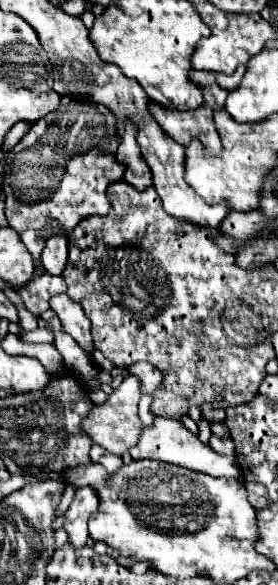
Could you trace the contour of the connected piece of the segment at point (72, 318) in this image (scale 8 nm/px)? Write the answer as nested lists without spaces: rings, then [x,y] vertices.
[[[57,294],[55,298],[51,298],[51,310],[59,316],[63,332],[71,334],[75,338],[75,342],[91,358],[91,350],[93,350],[93,340],[91,340],[91,332],[89,332],[91,322],[83,314],[83,308],[79,306],[79,302],[67,298],[67,294]]]

